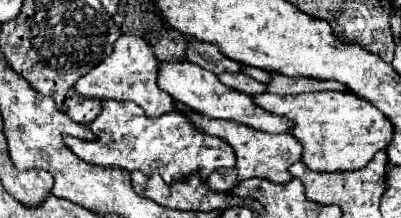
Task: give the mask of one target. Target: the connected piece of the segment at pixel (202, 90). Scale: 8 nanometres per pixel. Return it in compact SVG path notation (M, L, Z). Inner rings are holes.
M162 61L160 71L158 71L158 87L162 91L166 91L172 99L182 101L184 105L192 107L194 111L214 117L214 119L228 119L228 121L242 123L242 125L248 125L248 127L254 127L260 131L270 131L270 133L286 133L292 127L292 123L288 123L288 119L280 119L280 117L256 107L252 103L250 95L244 95L236 89L226 87L224 83L218 81L218 77L212 71L206 71L190 61Z

